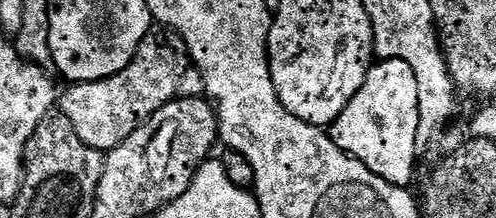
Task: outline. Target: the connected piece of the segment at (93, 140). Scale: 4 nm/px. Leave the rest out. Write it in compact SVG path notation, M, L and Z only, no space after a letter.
M177 36L166 37L170 38L151 37L142 42L133 60L116 76L99 82L79 82L63 94L61 91L60 112L72 120L72 128L76 128L76 136L84 144L103 152L114 150L160 108L179 97L186 66L188 70L186 45Z

